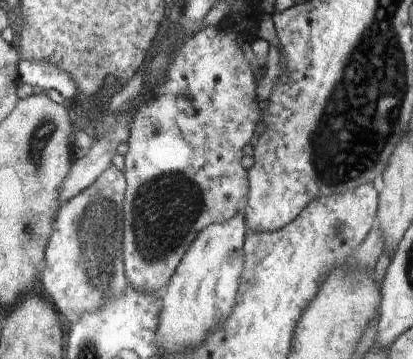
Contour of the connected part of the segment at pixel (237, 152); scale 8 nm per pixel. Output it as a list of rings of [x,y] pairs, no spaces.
[[[229,21],[218,25],[203,27],[188,39],[181,41],[170,54],[164,77],[150,86],[148,97],[140,102],[134,110],[132,123],[130,124],[131,136],[129,136],[129,150],[125,154],[125,178],[127,178],[127,192],[125,192],[125,276],[131,288],[141,292],[160,293],[172,280],[173,274],[179,268],[179,264],[192,246],[196,238],[212,224],[223,224],[231,220],[238,211],[242,211],[243,205],[250,196],[249,172],[243,170],[239,164],[243,158],[243,146],[251,142],[255,122],[259,120],[259,106],[257,106],[257,92],[255,92],[255,78],[249,68],[249,62],[239,42],[246,42],[245,38],[237,32],[237,26],[232,28]]]

